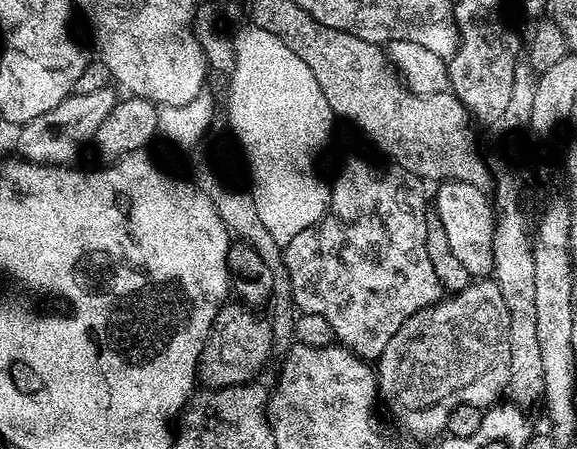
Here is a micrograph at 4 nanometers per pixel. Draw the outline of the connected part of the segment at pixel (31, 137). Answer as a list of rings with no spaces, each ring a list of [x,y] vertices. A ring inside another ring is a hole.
[[[105,86],[100,88],[100,92],[75,92],[60,100],[60,104],[52,108],[52,112],[44,112],[44,116],[36,116],[36,120],[21,123],[17,153],[28,162],[69,163],[70,141],[89,143],[96,128],[100,128],[104,116],[112,112],[112,108],[120,101],[119,95],[114,95],[112,91],[110,86]]]

